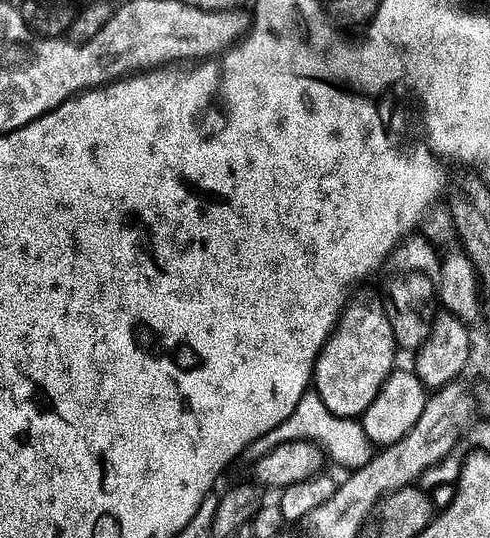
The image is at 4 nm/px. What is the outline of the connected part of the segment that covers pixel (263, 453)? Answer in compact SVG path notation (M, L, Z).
M316 393L307 395L299 398L295 404L296 409L284 423L278 427L273 426L270 430L263 432L261 437L255 438L246 448L245 454L255 461L267 457L272 449L278 449L286 442L308 441L328 452L331 462L336 461L340 466L348 468L348 471L362 469L371 463L374 458L374 447L365 426L353 418L338 417L328 411L327 405Z

